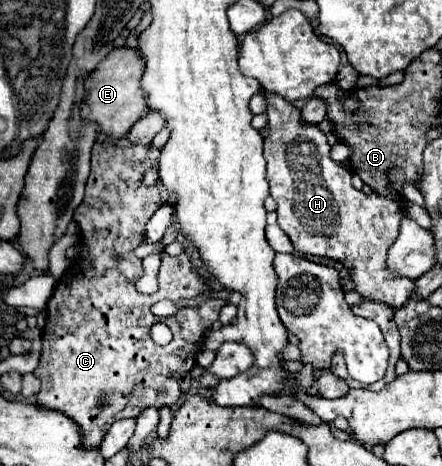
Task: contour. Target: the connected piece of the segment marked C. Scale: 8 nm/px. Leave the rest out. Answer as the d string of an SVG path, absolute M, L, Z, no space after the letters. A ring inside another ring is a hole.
M97 142L93 146L91 174L87 180L85 198L73 216L73 220L81 228L79 242L83 244L85 254L73 260L73 264L63 274L65 278L57 280L55 292L47 302L47 324L43 328L41 364L35 370L35 376L43 384L41 392L37 394L37 404L61 410L69 418L73 418L83 430L87 448L99 446L113 422L121 418L137 418L139 412L145 410L147 406L163 408L179 400L181 396L179 382L171 374L191 372L191 368L195 366L195 358L203 348L205 332L213 326L213 322L219 318L219 310L227 304L219 298L209 298L195 308L181 308L179 314L165 320L155 318L149 312L149 308L163 298L181 300L181 298L193 298L211 292L205 286L205 280L193 268L191 256L187 254L169 256L163 252L161 268L159 268L159 290L151 296L139 294L135 290L135 280L143 274L143 266L141 260L135 256L135 248L145 240L145 224L155 214L155 210L163 204L159 188L145 186L141 178L145 176L147 170L159 168L159 154L161 148L155 148L153 144L135 146L135 144L119 144L119 142ZM155 322L163 322L171 328L173 340L167 346L157 346L151 340L151 326Z

